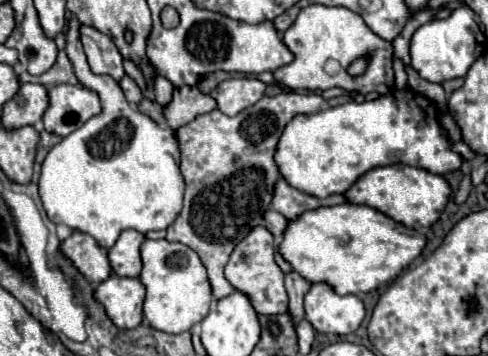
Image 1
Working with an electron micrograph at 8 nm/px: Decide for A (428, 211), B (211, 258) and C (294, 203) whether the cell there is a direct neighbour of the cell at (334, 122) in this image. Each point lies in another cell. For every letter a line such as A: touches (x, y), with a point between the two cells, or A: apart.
A: touches (394, 164)
B: touches (283, 130)
C: touches (306, 192)

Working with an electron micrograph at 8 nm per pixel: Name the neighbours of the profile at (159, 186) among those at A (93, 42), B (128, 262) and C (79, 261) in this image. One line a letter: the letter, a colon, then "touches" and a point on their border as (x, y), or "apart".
A: touches (88, 62)
B: touches (122, 232)
C: touches (92, 237)

